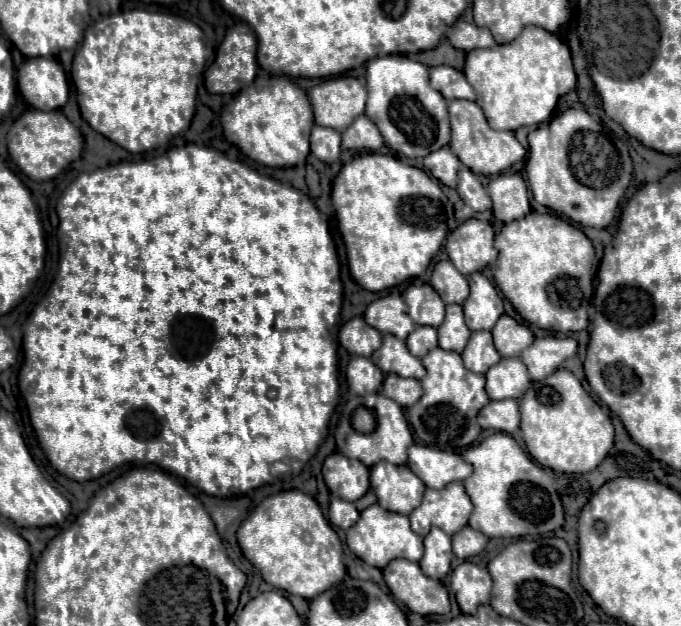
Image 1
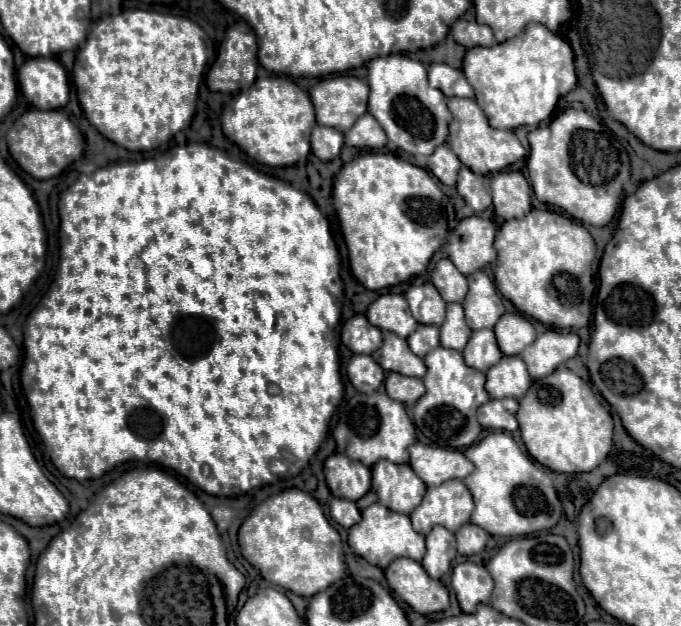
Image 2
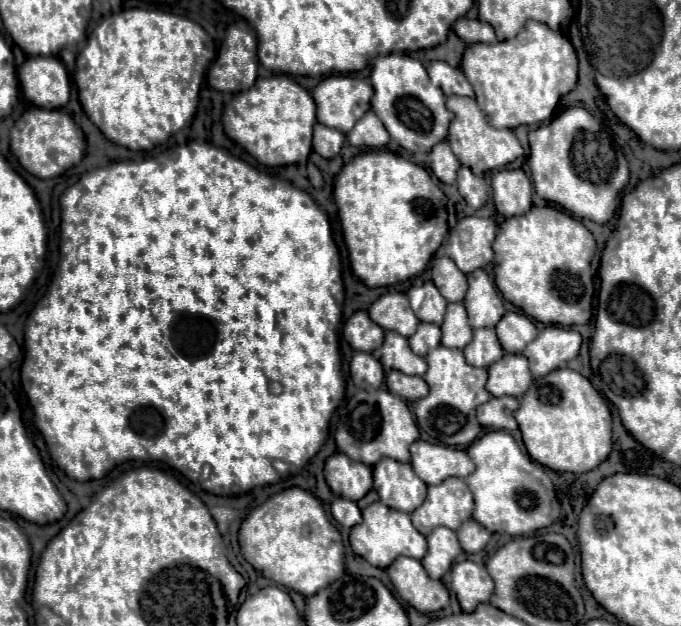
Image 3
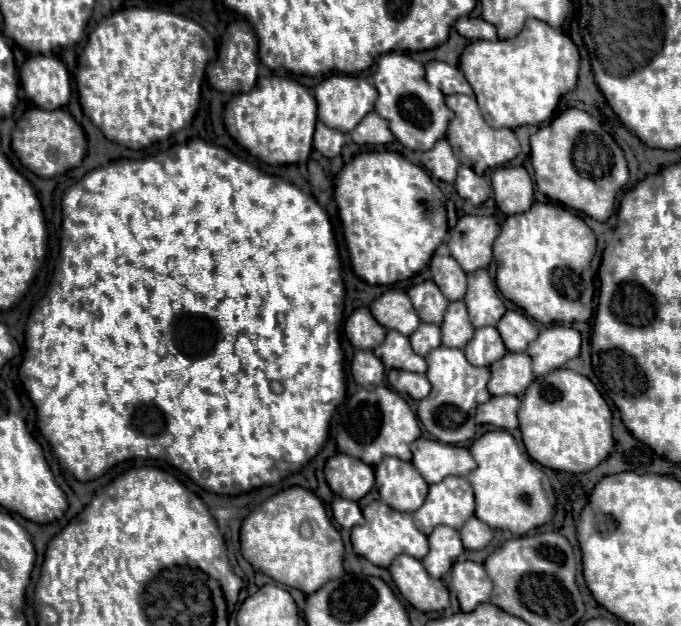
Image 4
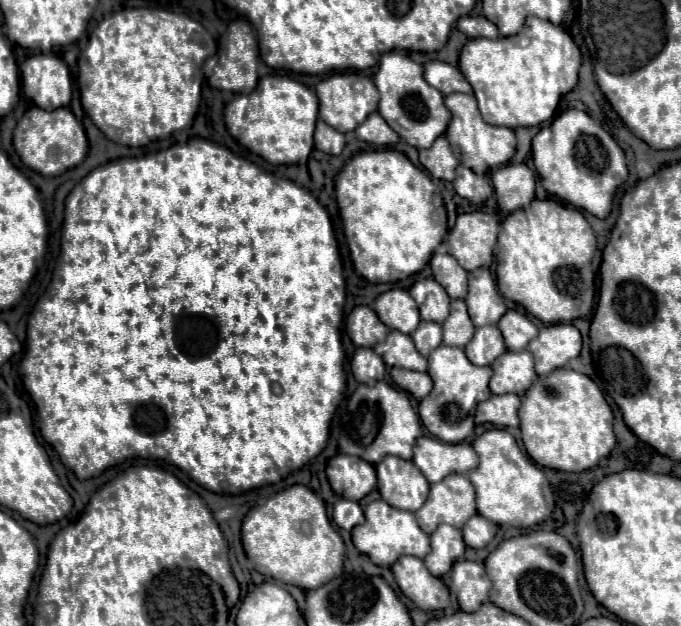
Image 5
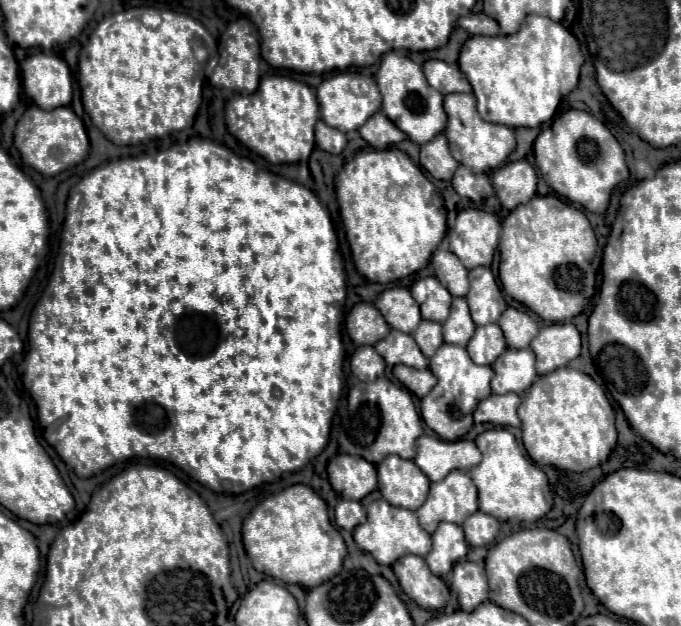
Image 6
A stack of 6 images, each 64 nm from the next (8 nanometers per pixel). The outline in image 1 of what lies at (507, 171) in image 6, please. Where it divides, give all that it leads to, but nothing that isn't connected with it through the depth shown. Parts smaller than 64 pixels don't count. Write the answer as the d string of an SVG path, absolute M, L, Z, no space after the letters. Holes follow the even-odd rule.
M500 174L490 180L488 194L492 198L494 218L512 222L530 212L528 186L520 174Z

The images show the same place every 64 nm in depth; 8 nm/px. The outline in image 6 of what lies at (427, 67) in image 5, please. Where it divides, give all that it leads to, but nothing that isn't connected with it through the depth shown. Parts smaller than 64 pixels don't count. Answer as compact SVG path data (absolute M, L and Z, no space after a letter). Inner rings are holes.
M428 60L424 64L424 76L432 88L436 88L442 94L452 92L472 92L470 82L464 78L460 68L456 64L446 64L442 60Z

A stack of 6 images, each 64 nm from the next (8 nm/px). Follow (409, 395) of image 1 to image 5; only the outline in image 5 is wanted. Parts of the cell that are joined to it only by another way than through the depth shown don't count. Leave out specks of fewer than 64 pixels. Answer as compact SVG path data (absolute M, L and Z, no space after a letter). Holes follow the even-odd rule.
M392 368L390 378L396 386L410 392L416 400L422 400L432 390L432 378L426 372L414 372L406 368Z

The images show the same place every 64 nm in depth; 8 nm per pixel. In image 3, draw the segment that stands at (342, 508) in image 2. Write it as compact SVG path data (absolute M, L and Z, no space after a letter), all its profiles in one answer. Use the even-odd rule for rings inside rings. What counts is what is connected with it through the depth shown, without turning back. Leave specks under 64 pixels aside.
M334 498L332 500L332 516L338 524L342 524L344 528L352 528L356 524L360 524L362 520L362 514L360 514L360 508L356 502L352 500L344 500L344 498Z

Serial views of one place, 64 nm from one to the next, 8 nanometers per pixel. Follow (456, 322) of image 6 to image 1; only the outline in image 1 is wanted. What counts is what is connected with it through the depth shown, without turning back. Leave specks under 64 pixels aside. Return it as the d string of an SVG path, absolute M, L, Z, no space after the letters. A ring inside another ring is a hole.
M450 304L446 306L446 318L442 326L438 328L438 344L442 350L452 350L452 352L462 352L466 342L468 342L470 330L464 324L464 312L462 306Z

